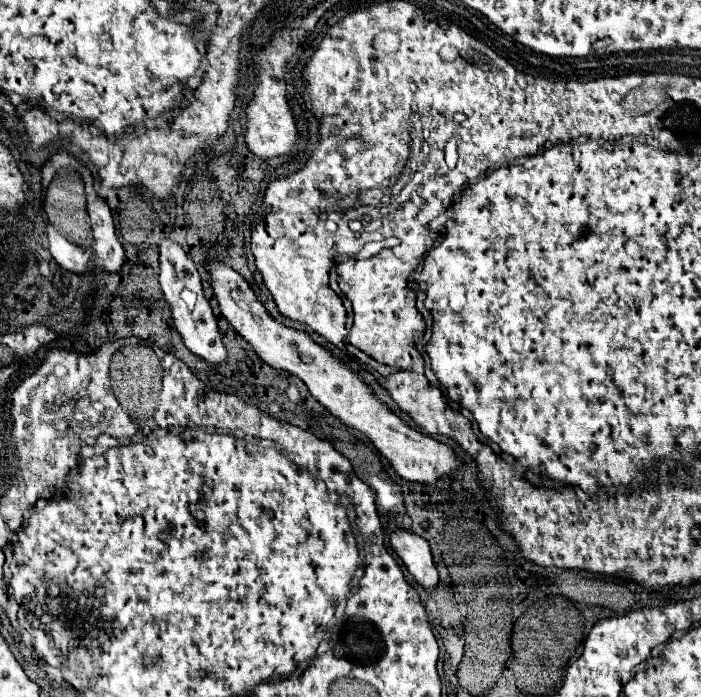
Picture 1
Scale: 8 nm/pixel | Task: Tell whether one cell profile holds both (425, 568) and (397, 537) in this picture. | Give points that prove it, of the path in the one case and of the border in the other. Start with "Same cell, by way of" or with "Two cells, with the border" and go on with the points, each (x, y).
Same cell, by way of (415, 549)

